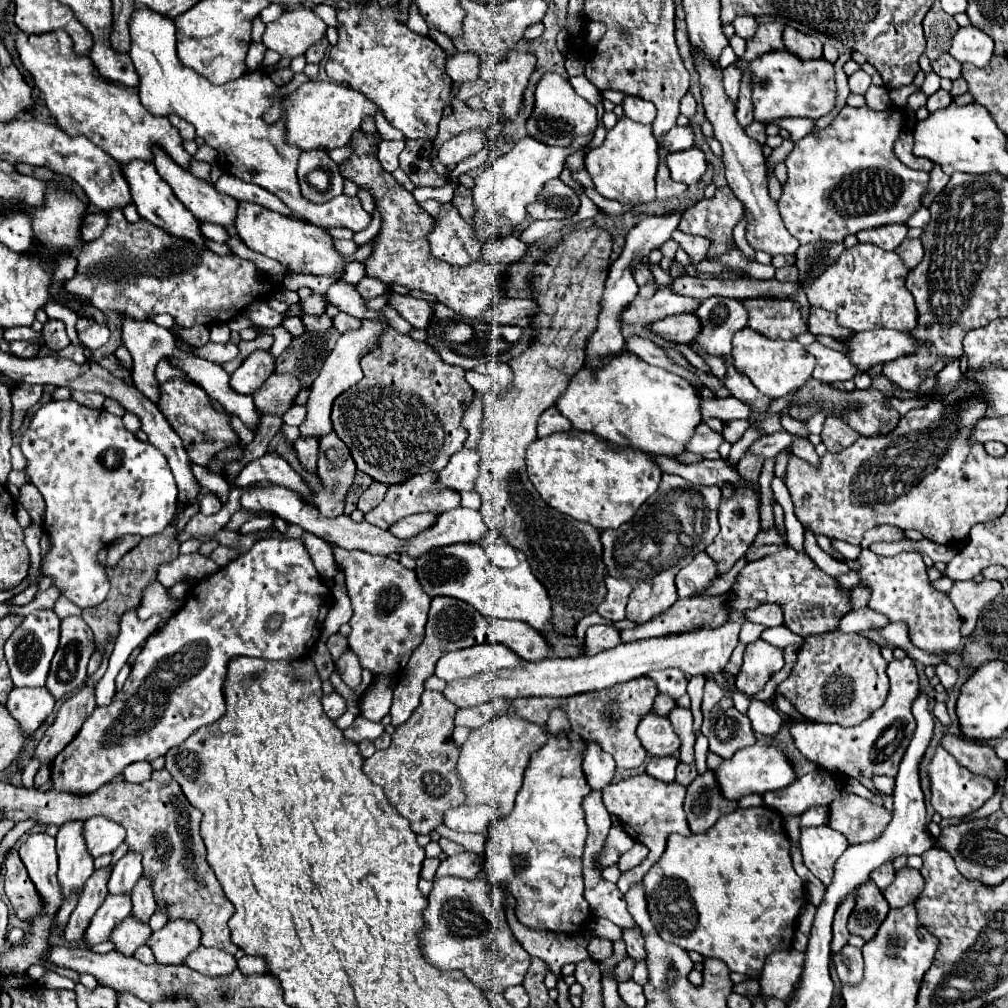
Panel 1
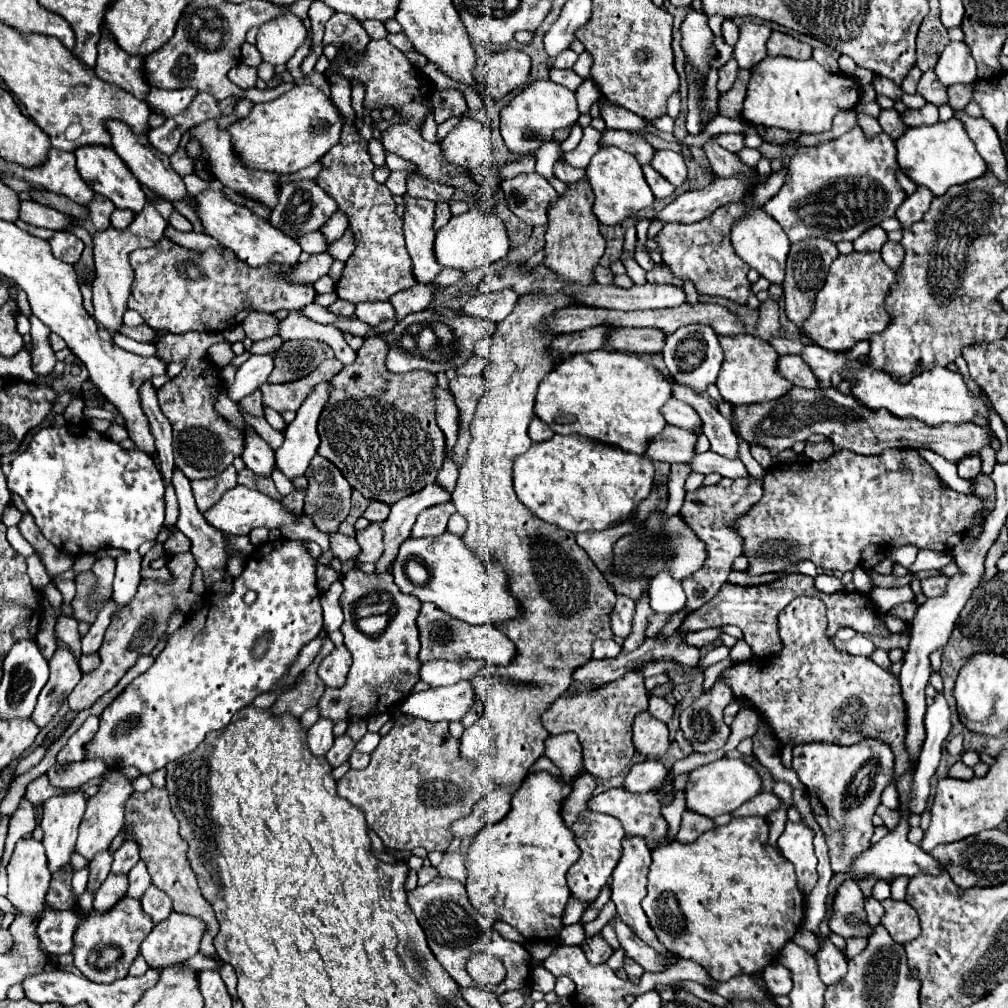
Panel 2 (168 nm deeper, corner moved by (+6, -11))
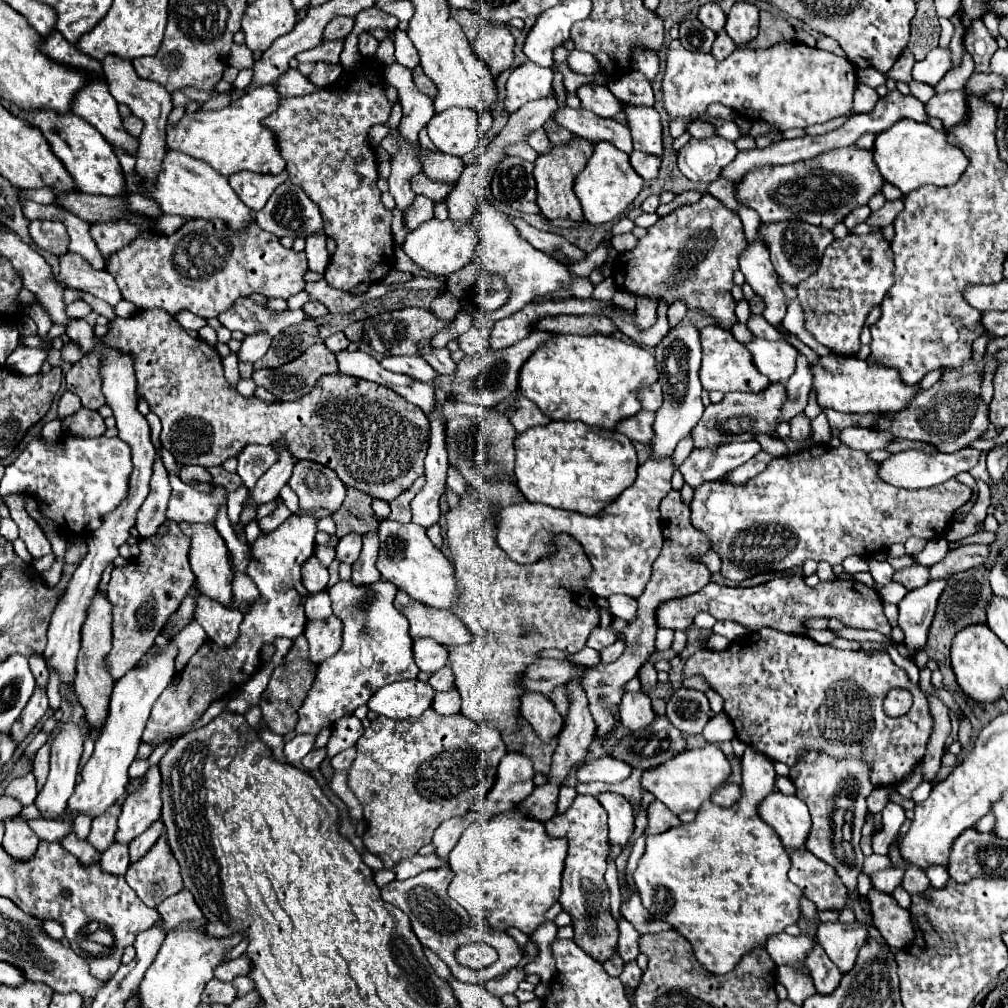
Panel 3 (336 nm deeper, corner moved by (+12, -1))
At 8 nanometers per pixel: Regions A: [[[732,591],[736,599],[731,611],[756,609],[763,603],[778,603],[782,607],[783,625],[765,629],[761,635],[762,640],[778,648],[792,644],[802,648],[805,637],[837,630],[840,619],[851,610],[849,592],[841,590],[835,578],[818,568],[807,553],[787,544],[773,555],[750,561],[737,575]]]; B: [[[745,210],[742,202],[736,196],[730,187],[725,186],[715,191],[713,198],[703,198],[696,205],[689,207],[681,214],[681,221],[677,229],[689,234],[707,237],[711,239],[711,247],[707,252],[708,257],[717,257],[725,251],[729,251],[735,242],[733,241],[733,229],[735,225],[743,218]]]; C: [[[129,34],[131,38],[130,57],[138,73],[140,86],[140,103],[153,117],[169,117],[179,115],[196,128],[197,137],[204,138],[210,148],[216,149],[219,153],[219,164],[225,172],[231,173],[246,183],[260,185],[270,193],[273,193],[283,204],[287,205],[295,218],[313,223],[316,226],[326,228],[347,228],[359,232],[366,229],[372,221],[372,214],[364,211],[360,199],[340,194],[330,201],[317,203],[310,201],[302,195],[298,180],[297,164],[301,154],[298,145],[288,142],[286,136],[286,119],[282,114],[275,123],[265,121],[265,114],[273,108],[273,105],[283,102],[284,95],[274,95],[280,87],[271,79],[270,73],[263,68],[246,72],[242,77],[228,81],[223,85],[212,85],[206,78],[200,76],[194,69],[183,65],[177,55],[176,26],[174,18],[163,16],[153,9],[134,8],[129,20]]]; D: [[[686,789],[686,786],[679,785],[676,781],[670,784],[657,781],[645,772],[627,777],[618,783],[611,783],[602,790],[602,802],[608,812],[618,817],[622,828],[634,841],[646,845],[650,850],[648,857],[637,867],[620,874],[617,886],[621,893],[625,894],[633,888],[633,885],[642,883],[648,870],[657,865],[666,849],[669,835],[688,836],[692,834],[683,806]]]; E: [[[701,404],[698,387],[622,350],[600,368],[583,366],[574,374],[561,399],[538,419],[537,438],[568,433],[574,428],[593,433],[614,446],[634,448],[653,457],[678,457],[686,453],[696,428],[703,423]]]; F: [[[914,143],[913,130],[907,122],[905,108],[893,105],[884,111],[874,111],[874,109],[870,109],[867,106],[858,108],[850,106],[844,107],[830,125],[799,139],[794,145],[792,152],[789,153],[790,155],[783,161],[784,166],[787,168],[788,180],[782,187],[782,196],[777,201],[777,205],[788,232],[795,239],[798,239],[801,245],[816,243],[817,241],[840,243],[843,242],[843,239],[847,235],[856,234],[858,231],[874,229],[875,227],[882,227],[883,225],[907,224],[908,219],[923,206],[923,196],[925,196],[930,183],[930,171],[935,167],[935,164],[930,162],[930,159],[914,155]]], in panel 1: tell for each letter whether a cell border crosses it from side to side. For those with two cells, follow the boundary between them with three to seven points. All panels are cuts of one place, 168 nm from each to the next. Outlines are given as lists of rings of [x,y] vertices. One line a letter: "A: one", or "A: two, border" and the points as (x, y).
A: two, border (783, 623), (793, 632), (800, 634), (804, 638)
B: one
C: one
D: one
E: two, border (555, 405), (570, 421), (572, 427)
F: two, border (908, 125), (893, 143), (893, 152), (908, 166), (929, 172)

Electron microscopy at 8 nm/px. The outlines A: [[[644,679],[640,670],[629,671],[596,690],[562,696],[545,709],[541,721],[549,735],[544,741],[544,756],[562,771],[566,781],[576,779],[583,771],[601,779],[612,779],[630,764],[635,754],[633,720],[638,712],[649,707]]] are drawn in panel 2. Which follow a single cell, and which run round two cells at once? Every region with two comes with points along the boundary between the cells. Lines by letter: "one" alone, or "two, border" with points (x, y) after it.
A: two, border (549, 734), (564, 731), (573, 732), (581, 747), (582, 766), (585, 770)

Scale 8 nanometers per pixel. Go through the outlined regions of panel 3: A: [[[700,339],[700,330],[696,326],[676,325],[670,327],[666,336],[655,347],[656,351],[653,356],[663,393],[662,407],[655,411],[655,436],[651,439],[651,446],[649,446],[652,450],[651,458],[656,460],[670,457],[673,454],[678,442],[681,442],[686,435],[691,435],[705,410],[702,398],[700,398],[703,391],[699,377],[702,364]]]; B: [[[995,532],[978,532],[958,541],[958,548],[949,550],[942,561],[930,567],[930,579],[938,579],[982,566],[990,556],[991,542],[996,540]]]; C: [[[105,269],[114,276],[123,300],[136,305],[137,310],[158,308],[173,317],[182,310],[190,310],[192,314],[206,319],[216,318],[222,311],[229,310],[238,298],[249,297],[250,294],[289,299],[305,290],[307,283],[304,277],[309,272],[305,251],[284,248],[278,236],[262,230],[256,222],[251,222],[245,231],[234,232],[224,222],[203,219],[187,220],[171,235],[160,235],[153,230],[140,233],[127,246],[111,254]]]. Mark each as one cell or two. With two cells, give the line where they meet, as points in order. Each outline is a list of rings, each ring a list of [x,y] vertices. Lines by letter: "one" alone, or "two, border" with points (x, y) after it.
A: one
B: two, border (987, 545), (972, 542), (958, 546)
C: one

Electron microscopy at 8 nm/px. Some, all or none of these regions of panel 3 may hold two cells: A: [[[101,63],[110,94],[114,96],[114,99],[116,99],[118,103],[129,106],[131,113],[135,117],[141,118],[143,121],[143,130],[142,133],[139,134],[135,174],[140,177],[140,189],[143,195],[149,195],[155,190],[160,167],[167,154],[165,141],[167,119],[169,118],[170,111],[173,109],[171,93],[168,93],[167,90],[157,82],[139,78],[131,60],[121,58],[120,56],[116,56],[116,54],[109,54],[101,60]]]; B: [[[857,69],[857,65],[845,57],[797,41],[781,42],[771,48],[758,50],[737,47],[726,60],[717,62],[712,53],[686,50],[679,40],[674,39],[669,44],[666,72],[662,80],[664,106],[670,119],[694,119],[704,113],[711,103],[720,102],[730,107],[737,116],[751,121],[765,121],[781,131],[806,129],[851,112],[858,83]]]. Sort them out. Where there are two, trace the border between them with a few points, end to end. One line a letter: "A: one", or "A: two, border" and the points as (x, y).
A: one
B: one

